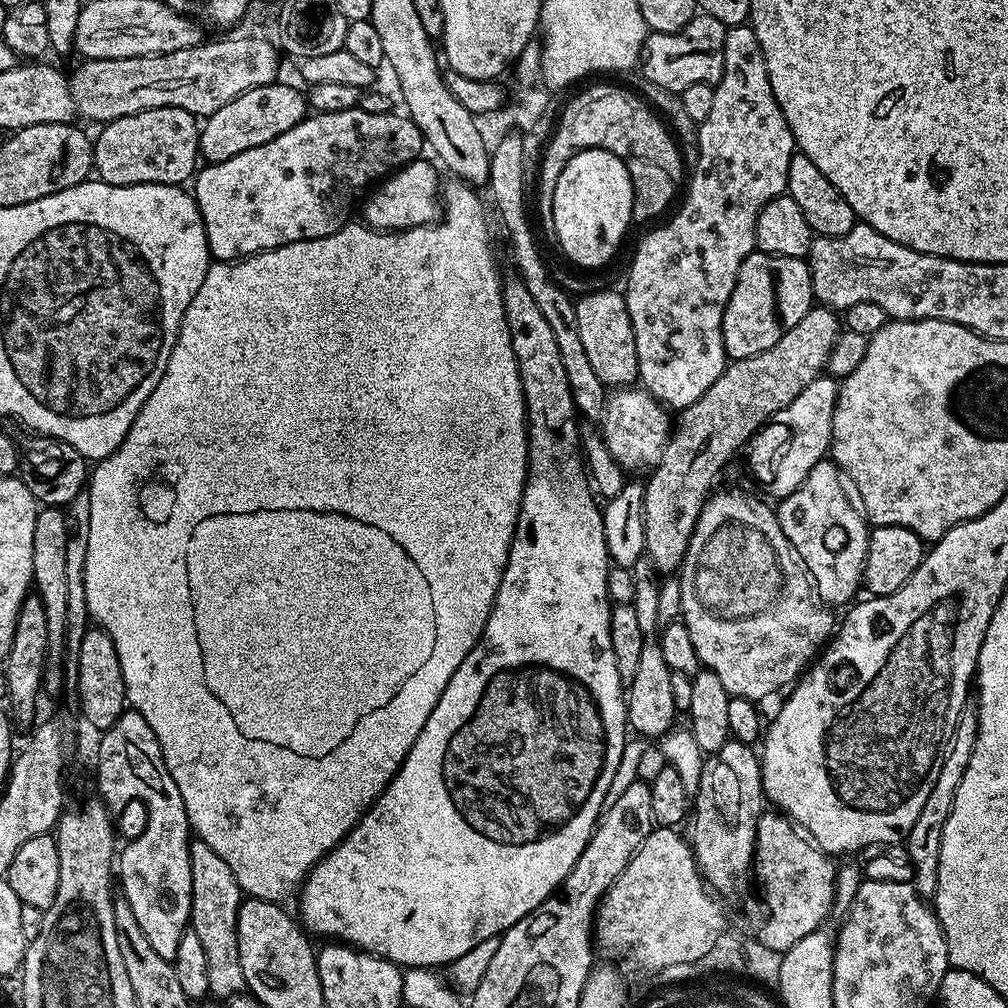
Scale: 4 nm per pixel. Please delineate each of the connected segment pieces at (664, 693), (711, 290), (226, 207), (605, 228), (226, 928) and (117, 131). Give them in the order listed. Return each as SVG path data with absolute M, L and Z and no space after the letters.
M640 557L632 565L630 571L634 579L634 599L632 603L635 606L638 624L642 629L644 638L638 670L635 671L634 678L628 682L626 688L625 708L628 725L632 730L637 731L635 733L639 737L658 740L673 729L674 718L677 719L678 716L674 706L674 692L670 683L672 672L666 666L665 659L662 657L659 642L659 628L657 626L659 583L655 568L649 563L647 557Z
M747 23L728 29L722 78L714 85L714 106L710 118L698 125L698 132L700 153L696 156L696 169L693 172L691 169L687 181L684 205L671 213L669 224L661 223L656 226L661 228L641 238L628 268L628 288L623 289L630 322L634 326L639 383L645 392L669 410L690 407L710 390L710 386L714 386L714 382L718 382L718 374L722 374L726 363L722 318L738 270L756 248L756 219L766 202L788 191L788 167L794 154L792 131L774 98L762 46L755 30Z
M359 106L351 108L350 110L338 110L334 114L326 114L325 112L309 114L304 117L302 122L298 122L298 126L286 130L286 134L278 134L278 138L274 138L262 146L254 146L242 154L234 154L234 158L230 158L226 162L218 162L217 164L208 164L207 166L201 167L194 176L194 185L196 184L196 188L194 187L194 195L196 205L200 208L200 213L204 219L204 229L206 230L208 251L211 259L216 262L235 262L243 260L246 256L255 256L257 252L265 252L266 250L277 248L290 242L326 238L330 234L337 232L338 229L344 227L345 224L353 219L352 207L355 206L356 199L358 199L360 195L359 200L381 178L387 178L393 174L394 170L401 169L405 164L421 159L423 152L420 151L425 151L426 141L424 135L420 133L420 128L412 120L411 116L407 114L395 116L395 114L396 112L392 110L386 113L367 113L366 110Z
M588 148L584 152L577 152L574 158L570 158L566 162L566 170L562 170L562 174L558 174L558 186L554 186L552 191L552 232L556 240L560 243L560 248L573 260L576 264L581 264L584 268L600 268L612 255L616 252L616 247L624 240L628 228L632 224L632 187L630 186L630 174L628 173L627 163L621 157L610 154L604 148Z
M198 838L189 843L190 850L190 878L192 879L192 915L190 928L198 934L202 946L206 949L206 967L210 973L210 993L213 997L231 998L239 996L245 991L244 974L242 972L242 958L238 948L238 916L242 903L242 893L236 876Z
M147 108L138 114L110 120L99 129L100 137L94 140L94 172L99 179L114 186L131 184L175 184L184 186L193 179L200 156L201 125L197 117L181 108Z

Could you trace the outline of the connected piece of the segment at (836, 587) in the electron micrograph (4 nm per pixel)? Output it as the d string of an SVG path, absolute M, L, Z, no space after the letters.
M831 459L819 460L814 470L810 470L806 482L802 482L794 494L783 497L779 501L780 508L778 504L775 509L782 534L786 534L790 546L804 563L815 595L828 606L847 605L853 599L851 596L855 594L856 587L861 587L864 579L868 549L869 525L861 509L853 501L853 505L848 501L843 483L842 473Z

